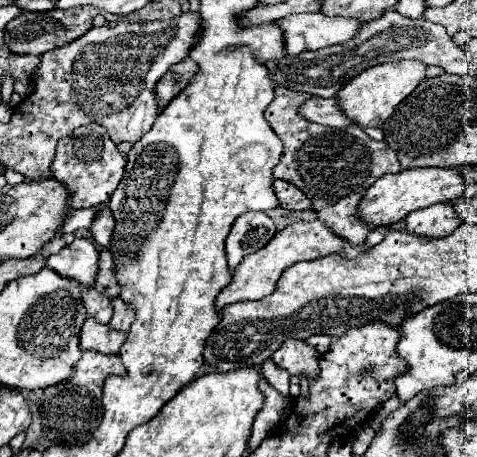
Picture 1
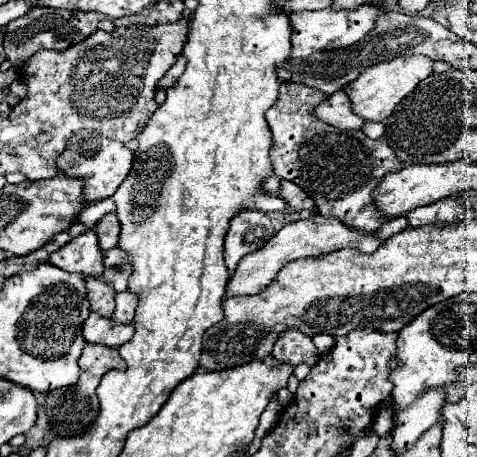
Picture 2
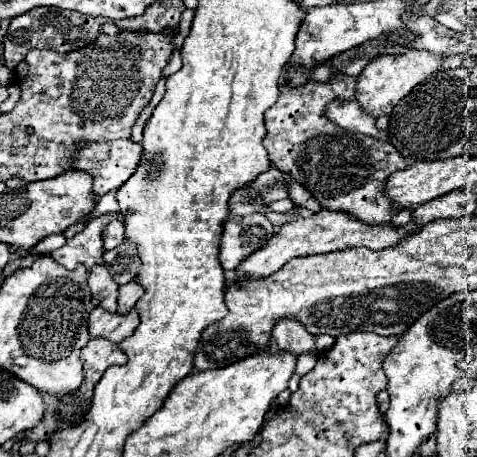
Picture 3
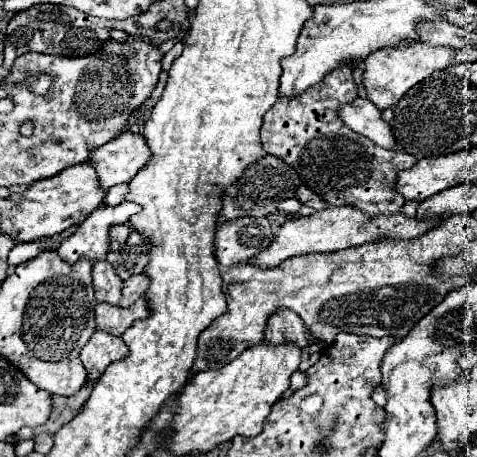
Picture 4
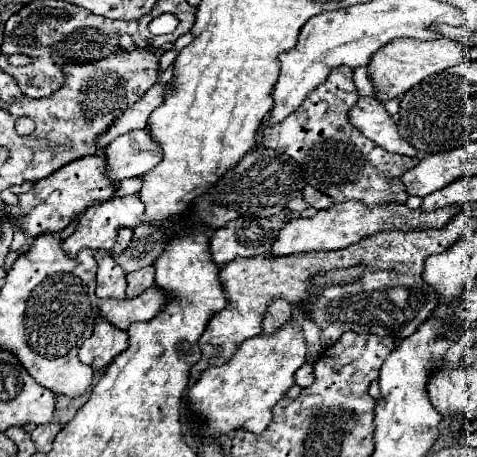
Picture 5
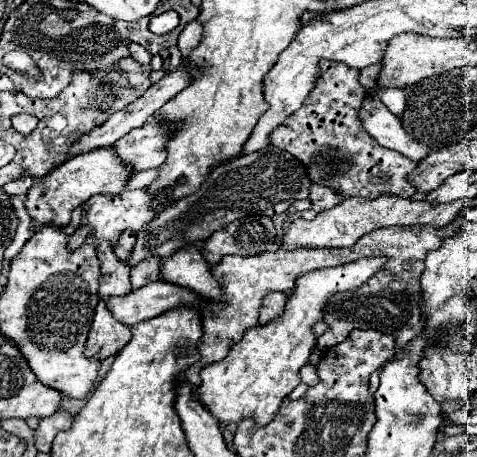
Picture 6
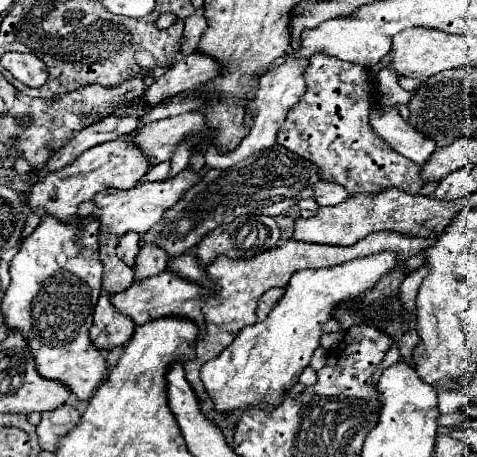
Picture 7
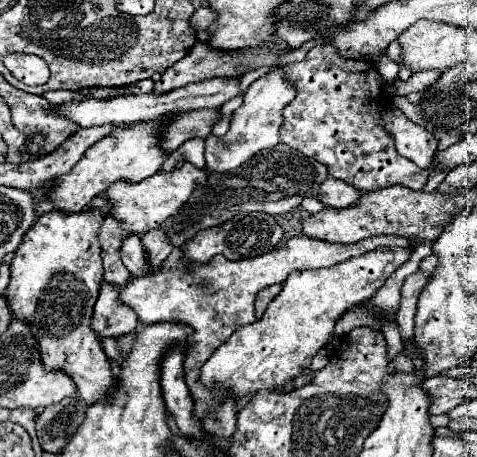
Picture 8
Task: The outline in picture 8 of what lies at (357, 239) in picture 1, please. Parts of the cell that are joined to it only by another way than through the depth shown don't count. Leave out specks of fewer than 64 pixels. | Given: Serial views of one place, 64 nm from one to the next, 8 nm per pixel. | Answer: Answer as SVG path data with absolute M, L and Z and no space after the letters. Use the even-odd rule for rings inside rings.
M330 44L314 46L302 62L284 66L288 78L292 84L296 84L296 98L292 104L284 108L284 124L280 126L280 142L302 152L308 158L318 160L328 168L328 174L336 180L342 180L350 186L354 186L360 192L372 192L382 190L392 184L406 186L410 190L422 190L428 180L428 170L412 164L412 160L402 158L390 136L380 130L380 110L390 106L390 96L382 88L382 78L376 72L376 68L370 62L358 62L358 60L344 60Z

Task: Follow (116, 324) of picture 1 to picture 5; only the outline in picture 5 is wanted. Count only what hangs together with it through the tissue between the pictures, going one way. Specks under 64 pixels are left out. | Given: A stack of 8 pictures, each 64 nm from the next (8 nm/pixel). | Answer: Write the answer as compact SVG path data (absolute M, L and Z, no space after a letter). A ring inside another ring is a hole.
M152 266L136 270L132 274L128 274L128 286L126 286L126 298L130 296L140 296L140 292L146 292L148 288L154 286L154 272Z

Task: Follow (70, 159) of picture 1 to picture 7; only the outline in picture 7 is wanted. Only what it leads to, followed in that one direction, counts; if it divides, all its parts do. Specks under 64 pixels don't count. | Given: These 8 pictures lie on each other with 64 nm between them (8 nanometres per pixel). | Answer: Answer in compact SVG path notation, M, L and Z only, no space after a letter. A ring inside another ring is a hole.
M188 112L142 124L130 134L130 140L148 158L150 164L160 164L172 158L174 146L180 140L200 130L204 130L204 116L200 112Z

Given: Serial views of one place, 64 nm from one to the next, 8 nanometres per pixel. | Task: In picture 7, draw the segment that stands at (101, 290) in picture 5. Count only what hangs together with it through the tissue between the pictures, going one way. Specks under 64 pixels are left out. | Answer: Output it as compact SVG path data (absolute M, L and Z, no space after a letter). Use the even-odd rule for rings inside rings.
M102 234L100 242L100 260L104 266L104 276L102 276L102 290L108 294L118 294L124 292L126 288L132 286L134 282L134 272L130 266L126 266L118 256L116 256L116 236Z

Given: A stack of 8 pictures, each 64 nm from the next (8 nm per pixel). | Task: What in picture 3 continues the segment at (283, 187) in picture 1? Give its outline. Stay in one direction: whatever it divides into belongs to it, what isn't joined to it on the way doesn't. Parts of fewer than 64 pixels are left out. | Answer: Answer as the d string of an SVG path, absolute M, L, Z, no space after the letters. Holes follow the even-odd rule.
M288 182L288 194L290 194L290 200L296 204L296 206L300 206L300 208L308 208L308 210L312 210L312 212L318 212L320 210L320 204L314 200L314 196L306 190L306 188L302 188L298 182Z

